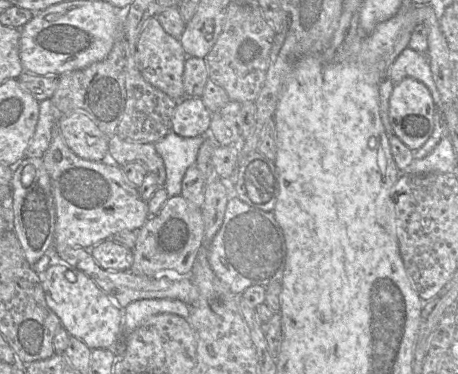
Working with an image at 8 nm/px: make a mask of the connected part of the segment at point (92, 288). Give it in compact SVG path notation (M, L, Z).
M50 265L42 275L42 285L48 307L58 316L67 332L82 340L91 350L114 349L123 340L123 313L89 276L69 265Z

